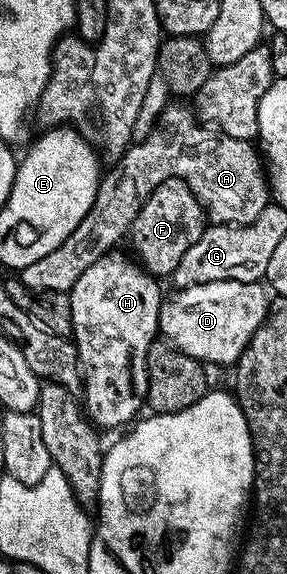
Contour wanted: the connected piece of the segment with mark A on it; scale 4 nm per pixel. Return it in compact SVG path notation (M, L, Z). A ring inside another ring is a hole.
M167 105L156 128L147 137L134 141L114 166L117 167L110 174L108 171L102 177L95 204L79 220L79 228L55 252L19 271L24 286L43 292L68 292L95 260L110 253L116 247L113 245L132 231L135 216L139 216L143 204L163 180L182 178L197 193L208 217L217 224L251 224L271 202L267 170L258 147L200 121L190 107L188 110L185 106Z

